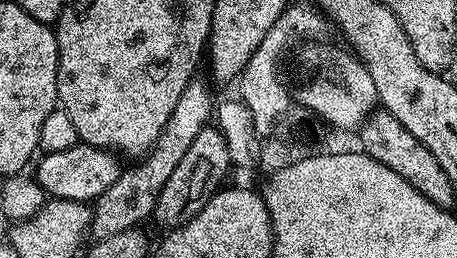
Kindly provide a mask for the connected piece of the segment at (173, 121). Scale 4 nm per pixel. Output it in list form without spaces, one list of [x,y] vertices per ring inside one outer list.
[[[193,78],[191,82],[188,83],[186,86],[186,90],[182,90],[182,98],[178,98],[178,106],[174,106],[174,114],[170,114],[170,118],[166,122],[166,126],[162,130],[162,134],[158,139],[156,139],[156,144],[152,148],[152,151],[147,153],[143,157],[143,160],[140,162],[142,164],[138,165],[137,168],[132,168],[129,170],[121,171],[120,176],[114,182],[114,186],[110,186],[110,190],[106,190],[97,200],[94,202],[94,219],[92,222],[91,231],[93,233],[99,234],[100,236],[109,236],[110,234],[122,234],[122,230],[130,230],[131,228],[135,228],[137,226],[143,225],[143,220],[146,221],[151,217],[152,211],[156,208],[156,203],[158,202],[158,194],[162,194],[162,186],[166,186],[167,180],[170,178],[170,174],[172,171],[178,167],[178,161],[184,155],[186,155],[186,150],[189,148],[191,144],[194,143],[194,138],[198,138],[198,134],[201,132],[203,128],[209,127],[210,121],[213,119],[214,116],[214,99],[212,100],[212,88],[210,85],[207,84],[206,81],[200,80],[201,78]]]

